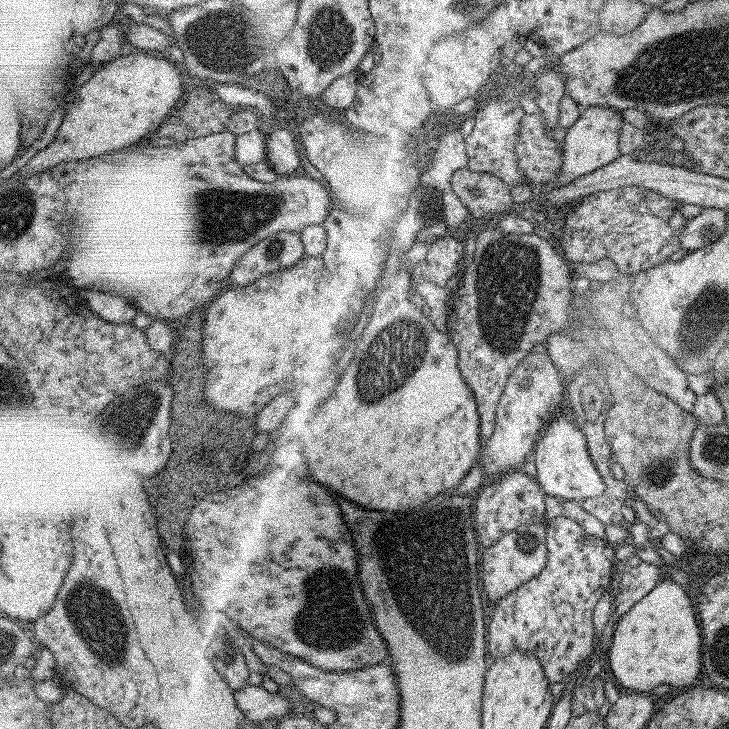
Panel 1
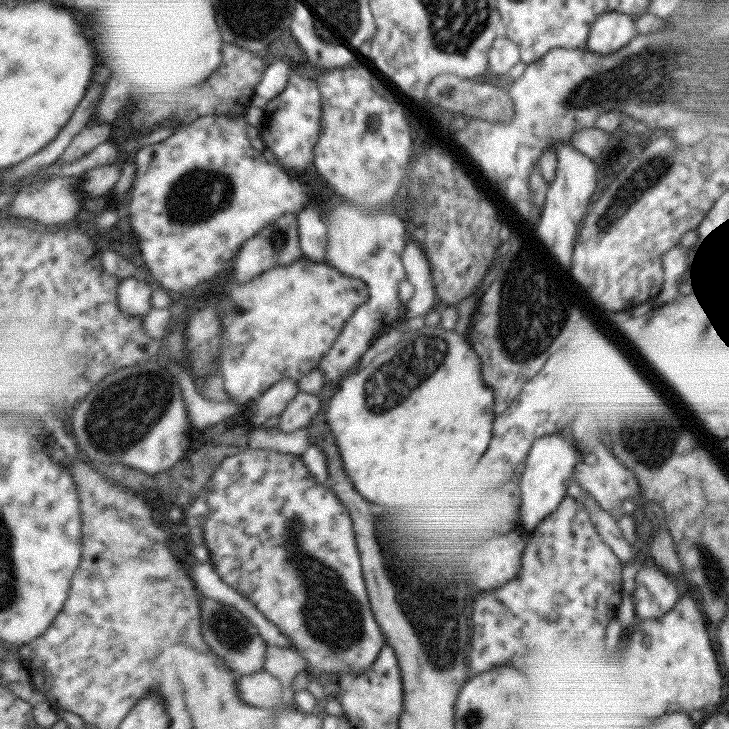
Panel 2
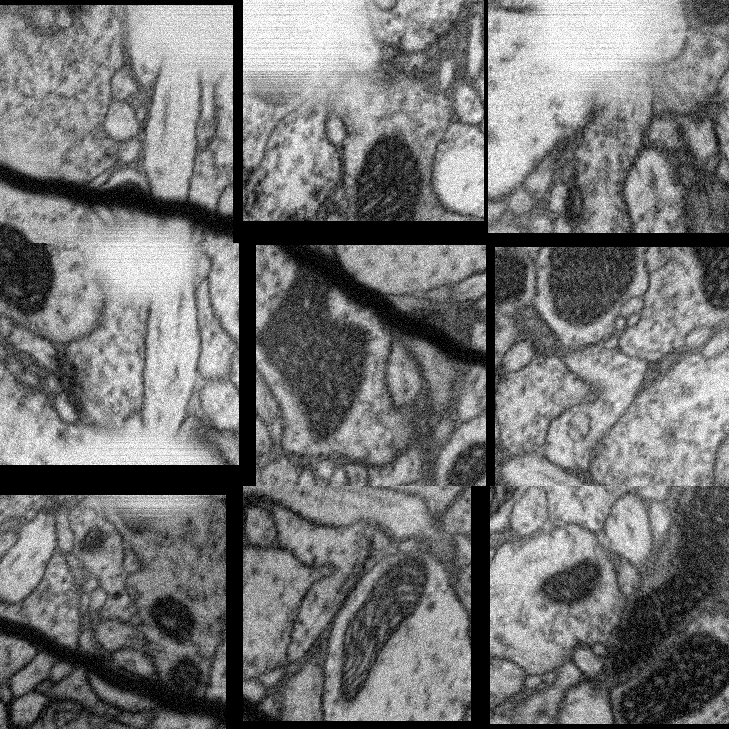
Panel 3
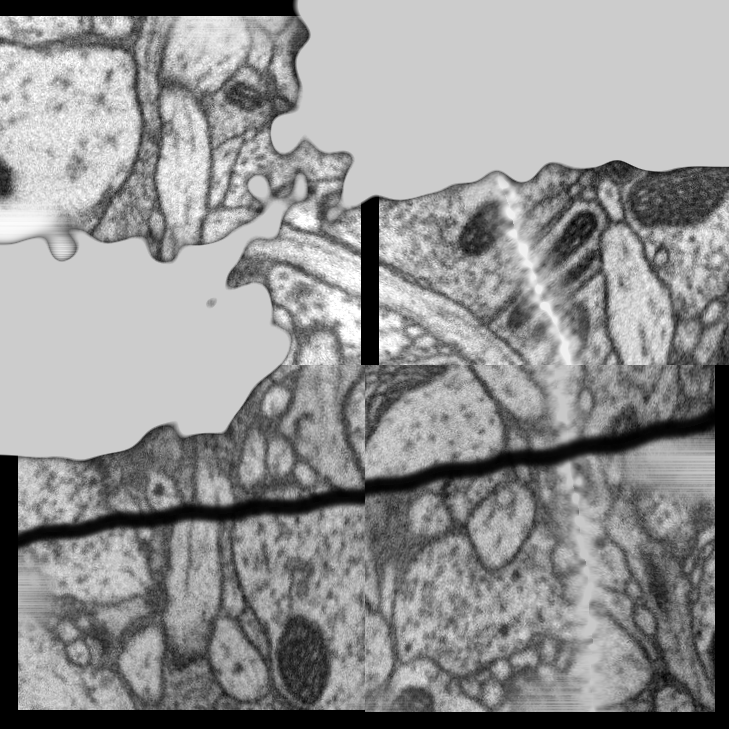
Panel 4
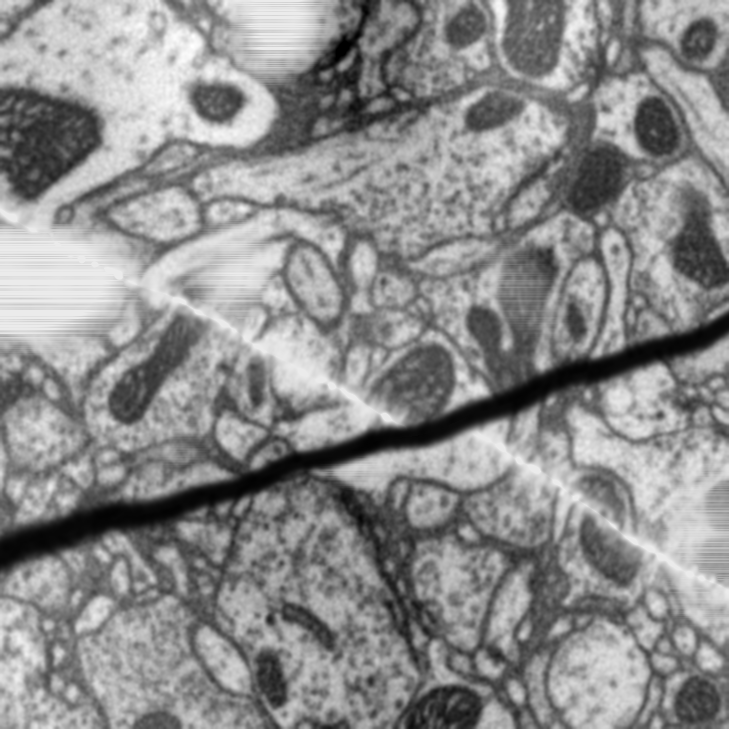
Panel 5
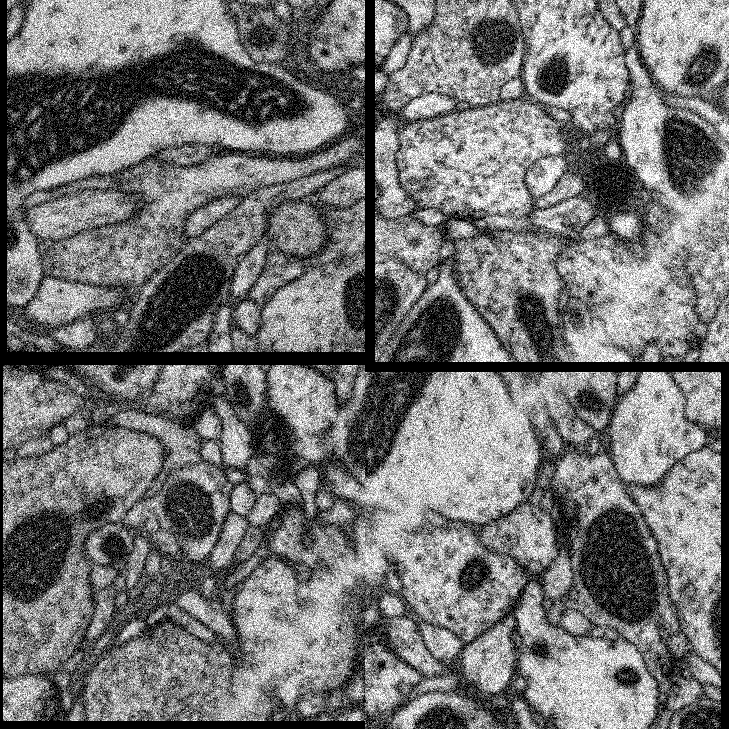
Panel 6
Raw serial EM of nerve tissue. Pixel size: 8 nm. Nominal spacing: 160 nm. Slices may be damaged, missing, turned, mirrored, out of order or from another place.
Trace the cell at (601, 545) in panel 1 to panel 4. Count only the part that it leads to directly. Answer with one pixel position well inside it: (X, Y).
(446, 603)

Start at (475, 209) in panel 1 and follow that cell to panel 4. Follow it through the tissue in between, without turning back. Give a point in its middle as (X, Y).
(542, 216)

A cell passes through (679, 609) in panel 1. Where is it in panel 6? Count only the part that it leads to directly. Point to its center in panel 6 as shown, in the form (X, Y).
(599, 692)

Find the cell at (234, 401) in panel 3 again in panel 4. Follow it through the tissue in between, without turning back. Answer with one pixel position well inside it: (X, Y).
(241, 667)

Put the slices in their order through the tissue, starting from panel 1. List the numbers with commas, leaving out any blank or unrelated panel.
1, 2, 3, 4, 5, 6

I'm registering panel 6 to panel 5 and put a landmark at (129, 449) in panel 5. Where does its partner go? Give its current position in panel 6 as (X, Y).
(114, 416)

